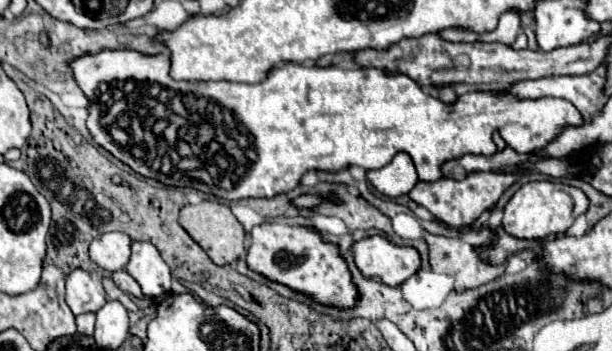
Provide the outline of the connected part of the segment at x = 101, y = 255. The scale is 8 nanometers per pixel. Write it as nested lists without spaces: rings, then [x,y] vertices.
[[[103,233],[89,245],[91,261],[105,271],[123,269],[129,261],[129,253],[131,239],[125,233]]]

